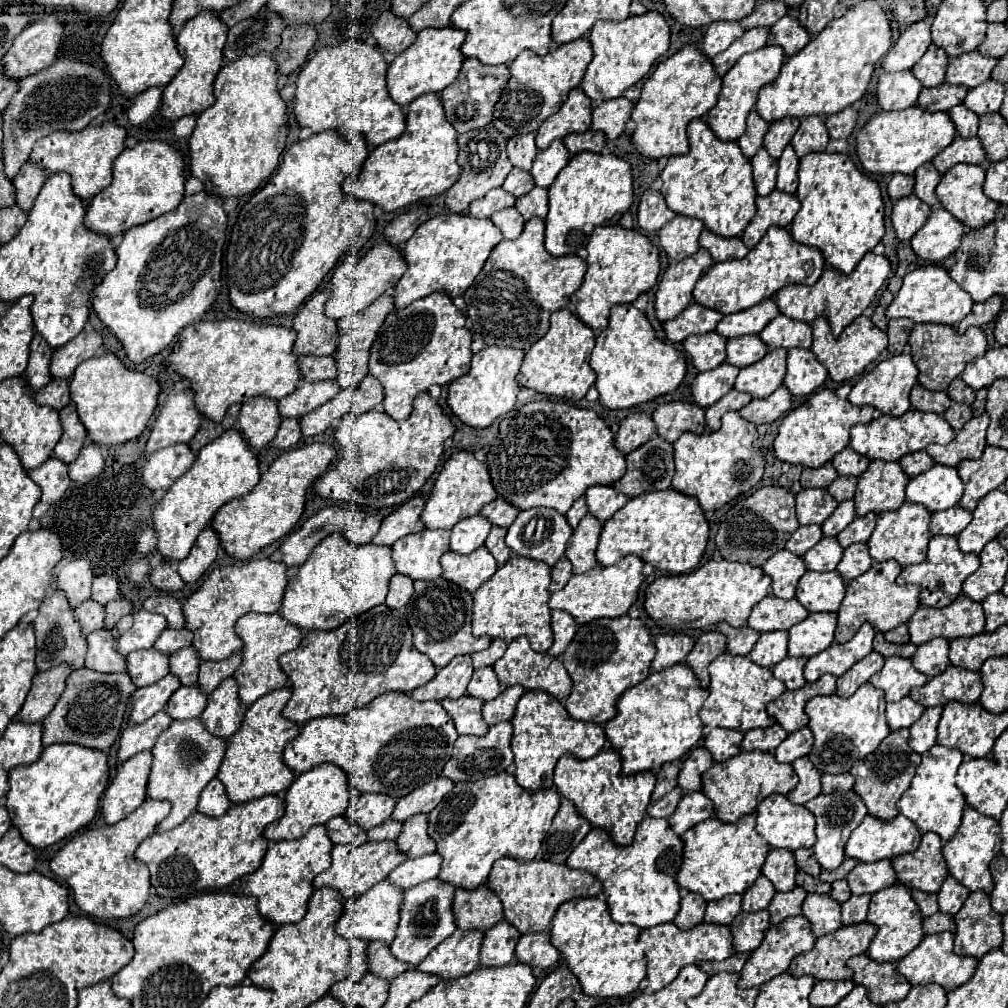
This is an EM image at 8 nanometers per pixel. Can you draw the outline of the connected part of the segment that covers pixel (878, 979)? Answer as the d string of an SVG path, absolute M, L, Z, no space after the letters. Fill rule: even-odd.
M856 955L848 959L848 967L854 971L852 981L864 985L868 999L880 1007L904 999L910 991L910 983L896 973L894 963L874 963L868 955Z

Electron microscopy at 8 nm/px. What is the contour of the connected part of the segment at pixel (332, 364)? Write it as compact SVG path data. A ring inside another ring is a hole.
M298 357L300 377L304 381L324 381L336 377L336 361L328 357Z

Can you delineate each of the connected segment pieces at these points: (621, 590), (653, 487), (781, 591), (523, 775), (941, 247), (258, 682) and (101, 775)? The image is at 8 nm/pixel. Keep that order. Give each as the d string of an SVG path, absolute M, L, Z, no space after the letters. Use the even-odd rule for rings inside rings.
M626 555L612 567L596 565L592 571L588 571L584 575L572 575L572 579L558 593L552 593L548 607L570 613L578 625L584 625L584 623L590 623L590 621L602 619L602 617L610 617L610 619L622 617L628 613L628 609L636 601L638 587L644 581L642 567L644 567L644 563L640 561L640 557Z
M654 437L640 449L626 455L626 473L612 487L626 497L636 497L646 491L664 491L674 477L672 443Z
M782 549L764 563L762 571L766 571L766 575L772 579L774 597L792 599L800 577L806 573L806 567L804 567L802 557Z
M526 691L518 701L516 713L510 723L514 727L511 742L516 767L514 779L528 793L552 787L552 771L562 755L568 753L576 759L590 759L596 753L600 753L600 749L606 743L606 735L600 725L570 719L562 703L544 691Z
M932 209L924 227L912 237L914 253L924 261L944 261L960 245L964 225L958 223L946 209Z
M246 613L244 617L238 619L234 629L236 629L236 635L242 639L244 647L242 647L242 663L240 663L240 667L236 669L236 673L232 677L238 683L240 703L248 707L256 699L260 699L262 695L266 695L274 689L280 689L288 683L286 673L282 673L282 669L278 665L278 657L300 645L302 631L298 627L290 625L286 619L282 619L280 613L272 613L272 615Z
M48 745L36 763L14 767L8 785L6 809L12 825L28 845L44 849L86 827L94 819L100 797L108 785L108 761L106 755L96 749L84 749L80 745Z

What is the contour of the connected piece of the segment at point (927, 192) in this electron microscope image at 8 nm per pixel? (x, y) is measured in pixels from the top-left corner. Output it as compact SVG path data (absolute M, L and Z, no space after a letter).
M926 163L920 169L916 169L914 179L916 179L916 185L914 185L916 197L922 199L926 205L934 207L938 203L938 197L936 197L934 189L936 189L936 185L940 181L940 173L934 169L932 163Z

